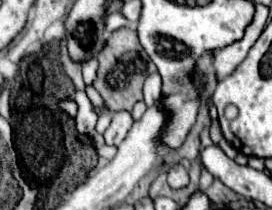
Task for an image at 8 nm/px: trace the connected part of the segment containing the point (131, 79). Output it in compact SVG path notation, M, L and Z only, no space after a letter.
M122 27L106 39L104 51L100 51L100 55L98 55L100 67L98 67L98 73L94 79L94 87L102 95L108 111L112 111L112 113L120 111L120 109L132 111L134 103L142 99L142 83L146 79L146 71L144 71L146 63L140 59L140 53L142 53L142 47L138 43L136 31Z

